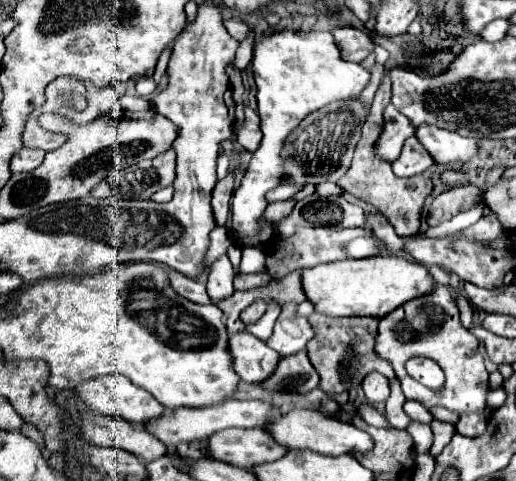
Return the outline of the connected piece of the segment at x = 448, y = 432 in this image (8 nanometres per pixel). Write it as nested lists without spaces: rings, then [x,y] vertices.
[[[434,419],[430,423],[430,427],[432,427],[432,433],[434,433],[434,441],[432,441],[432,447],[430,447],[430,455],[436,457],[444,449],[444,445],[450,443],[450,439],[454,435],[454,425],[452,423],[442,423],[442,421],[436,421]]]

